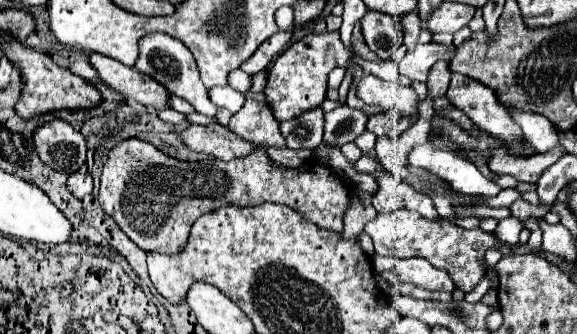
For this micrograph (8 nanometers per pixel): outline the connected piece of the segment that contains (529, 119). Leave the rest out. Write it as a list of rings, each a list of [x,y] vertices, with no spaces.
[[[516,116],[520,128],[524,130],[526,140],[536,148],[536,152],[548,152],[558,144],[556,128],[544,116]]]

